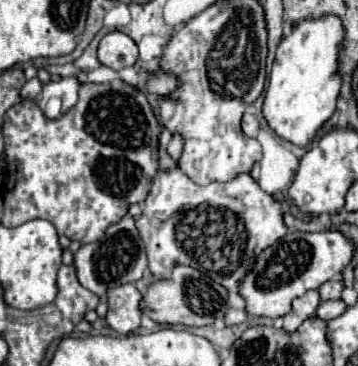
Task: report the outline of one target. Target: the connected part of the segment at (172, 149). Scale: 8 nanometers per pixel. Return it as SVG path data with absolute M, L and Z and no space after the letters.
M174 133L172 139L170 139L170 143L168 143L168 153L170 153L170 157L172 157L172 159L180 159L180 155L182 155L182 147L184 147L182 137L180 137L178 133Z

